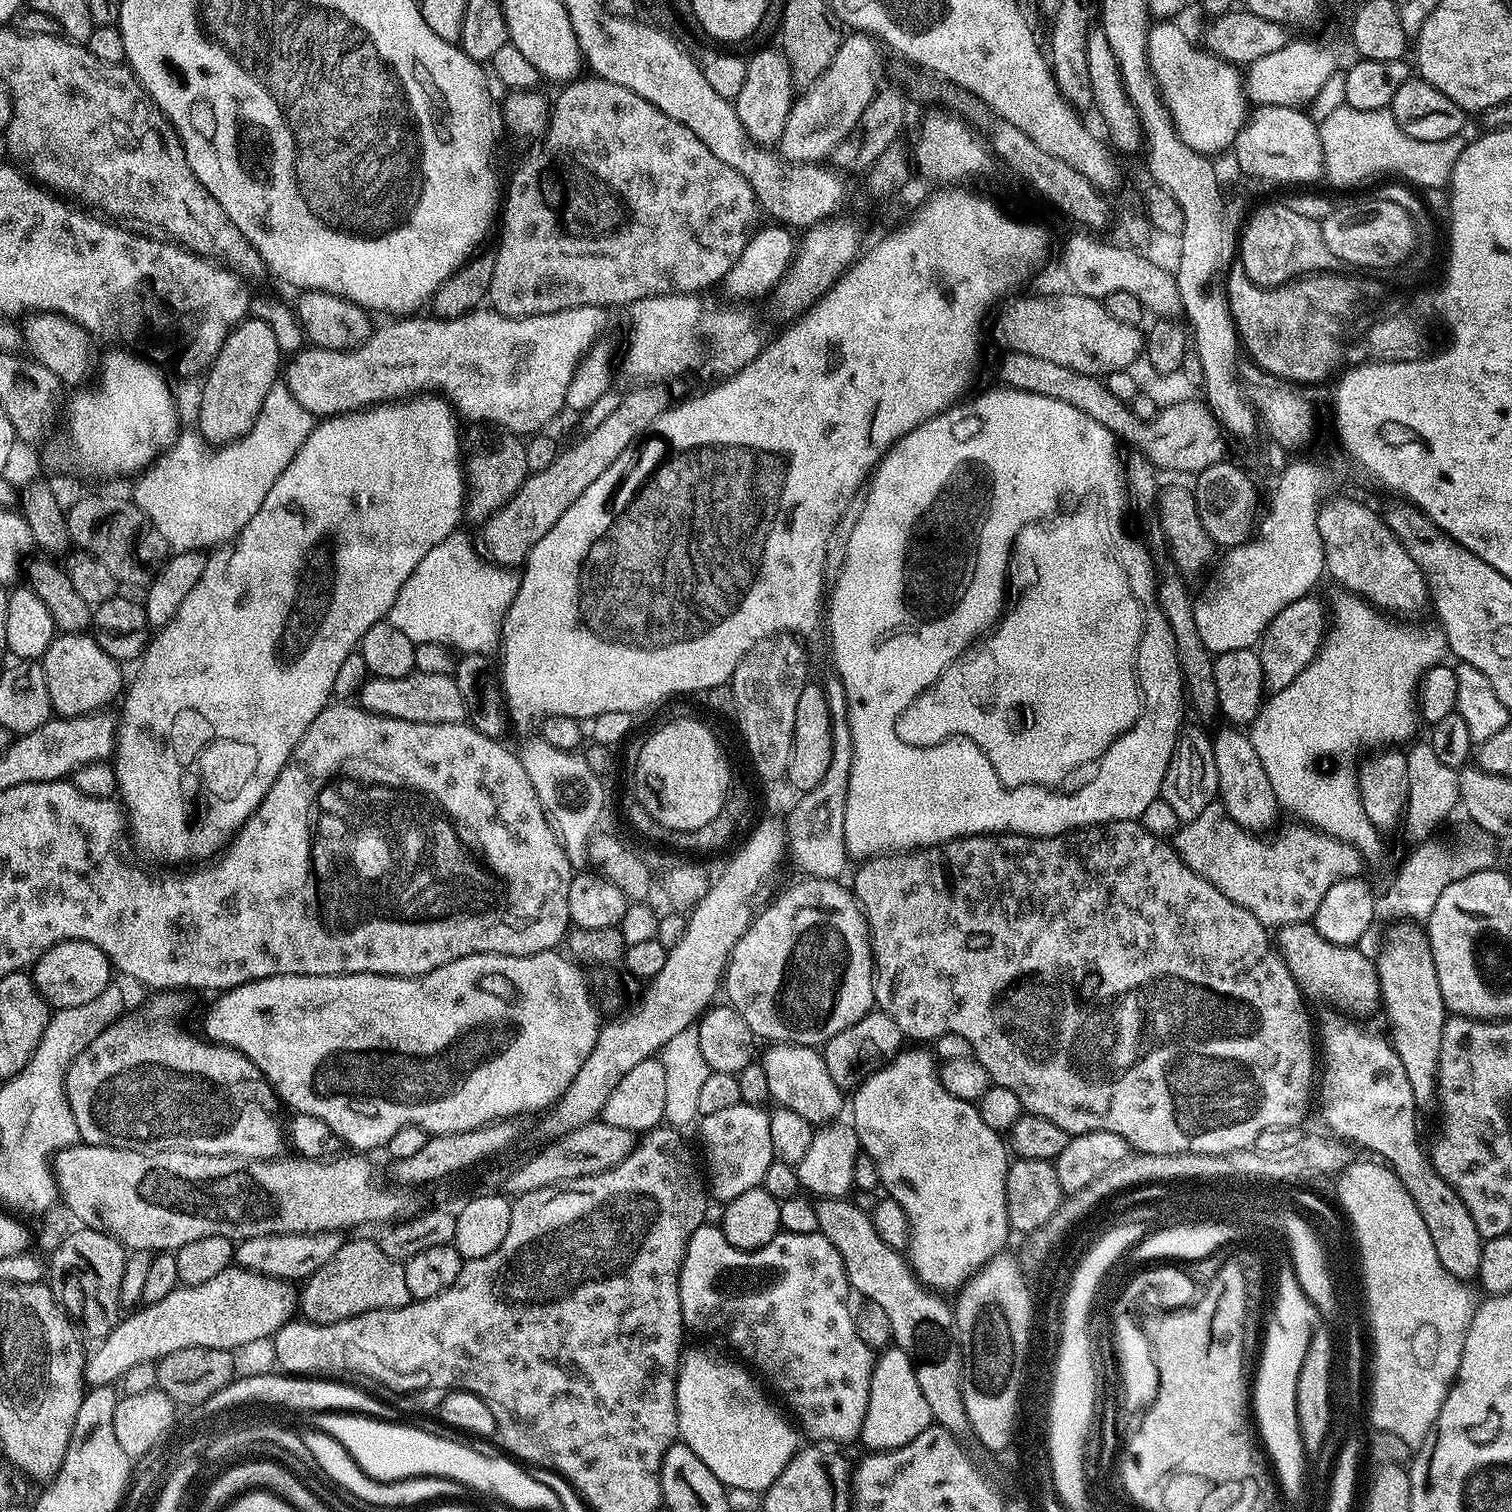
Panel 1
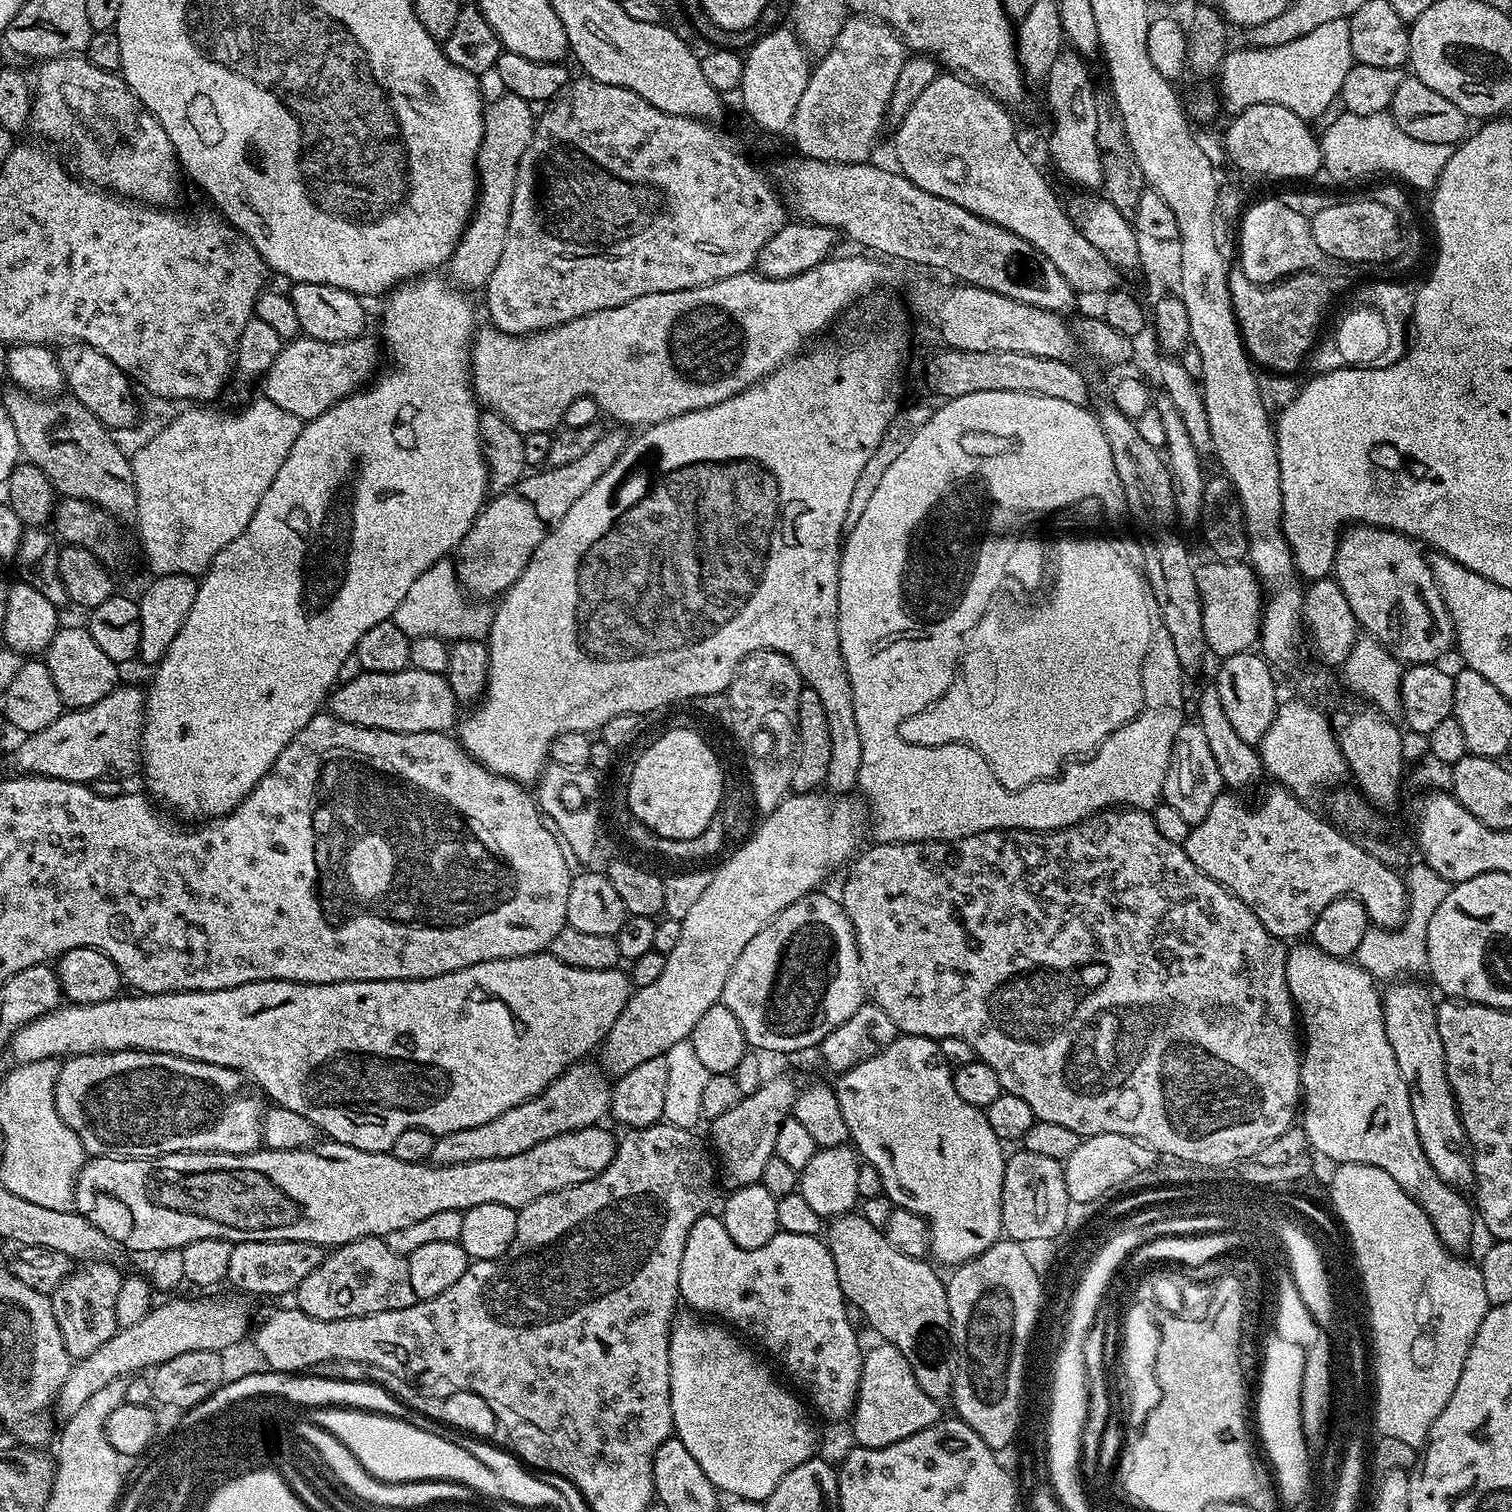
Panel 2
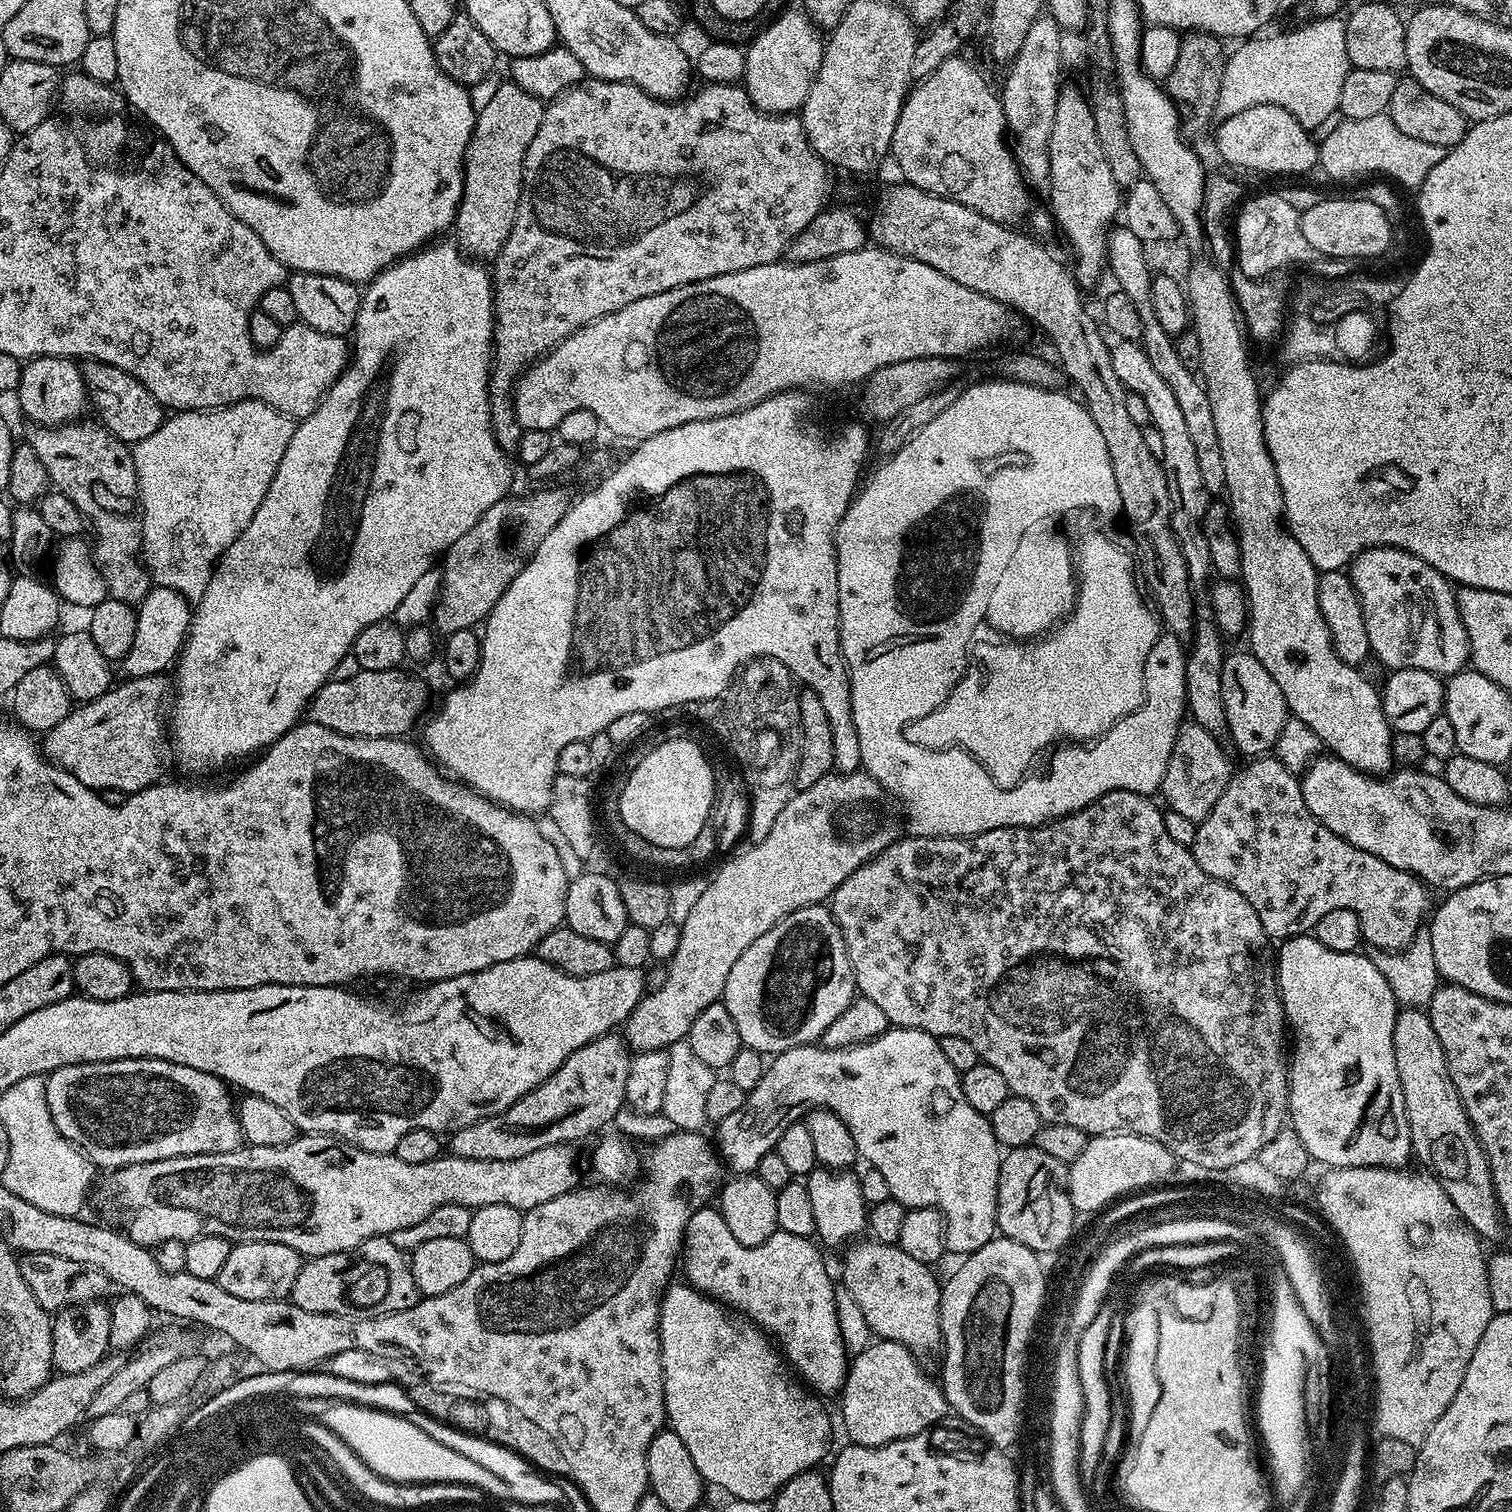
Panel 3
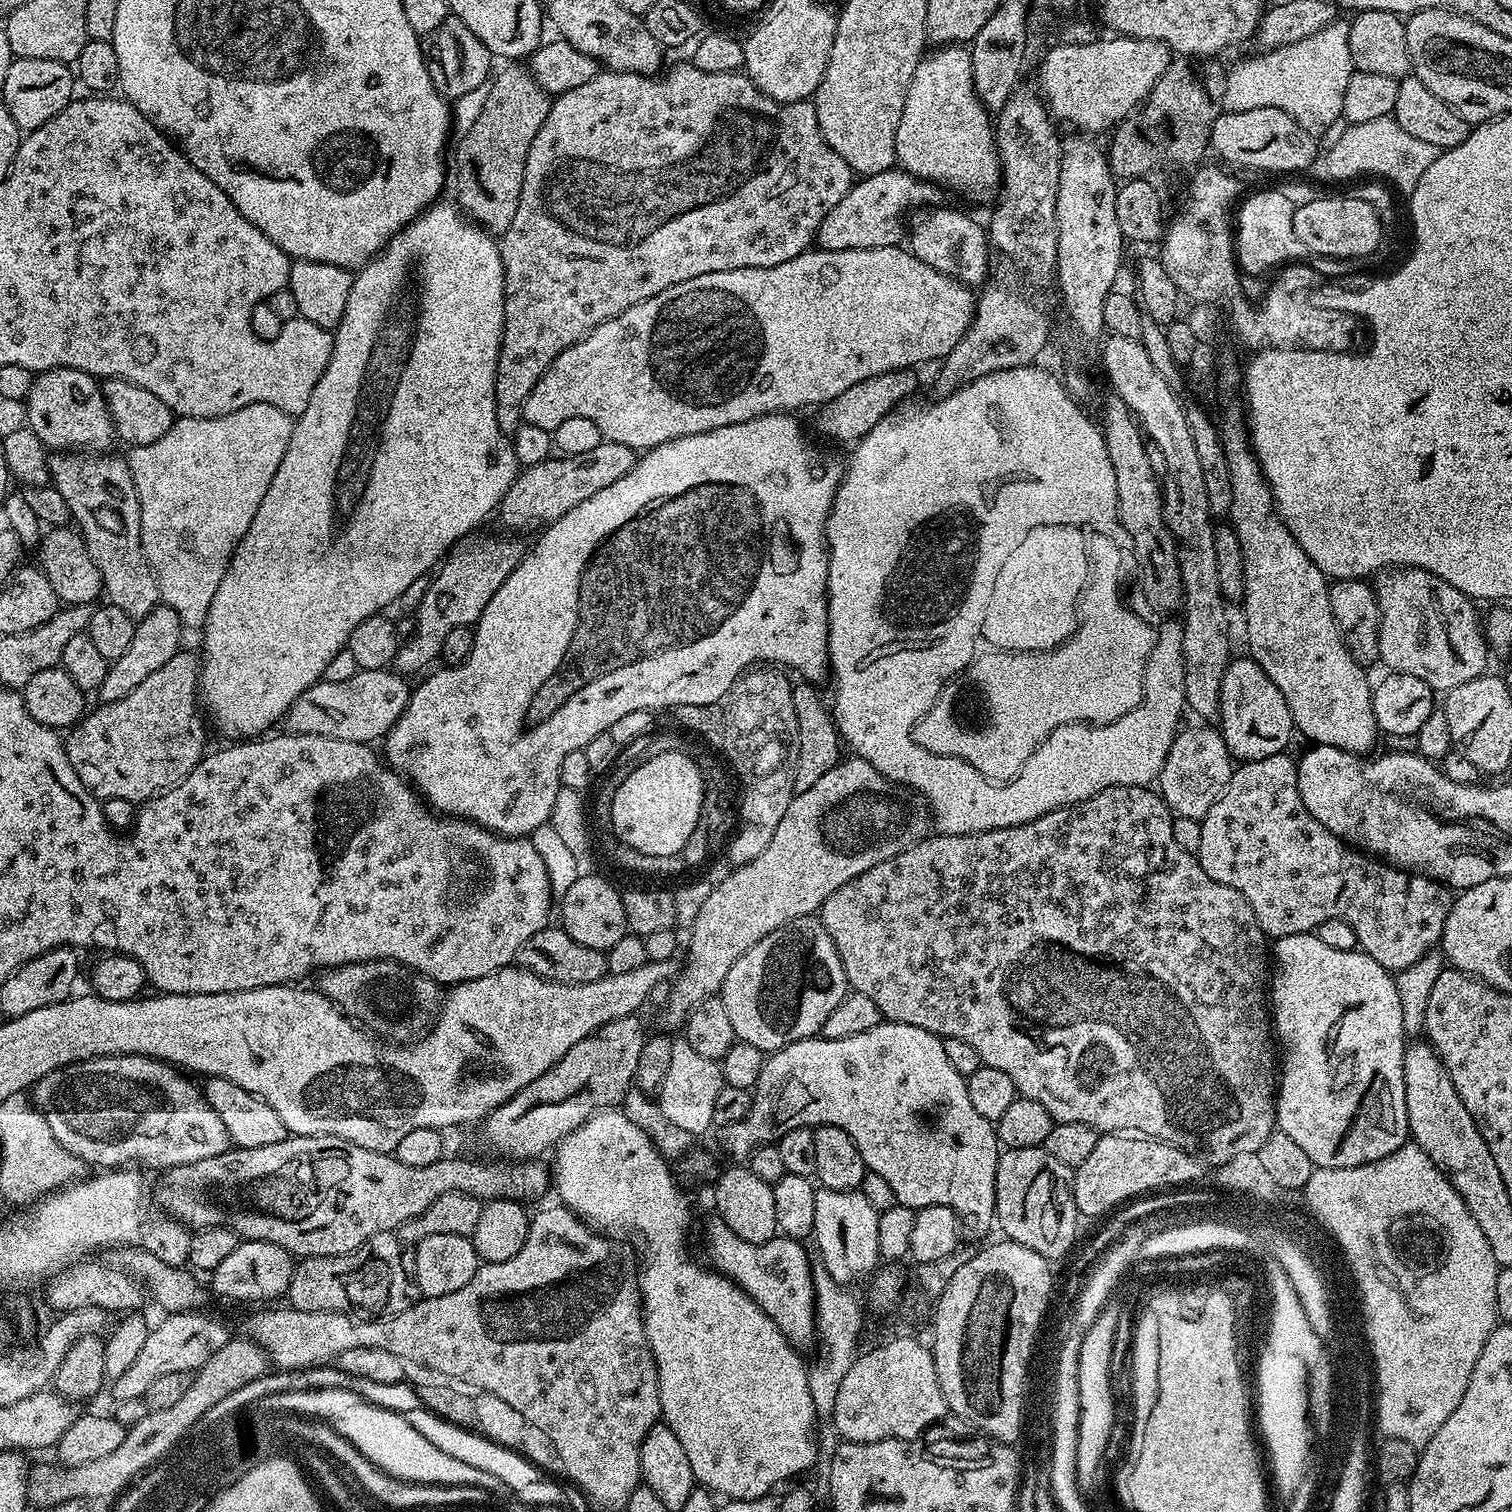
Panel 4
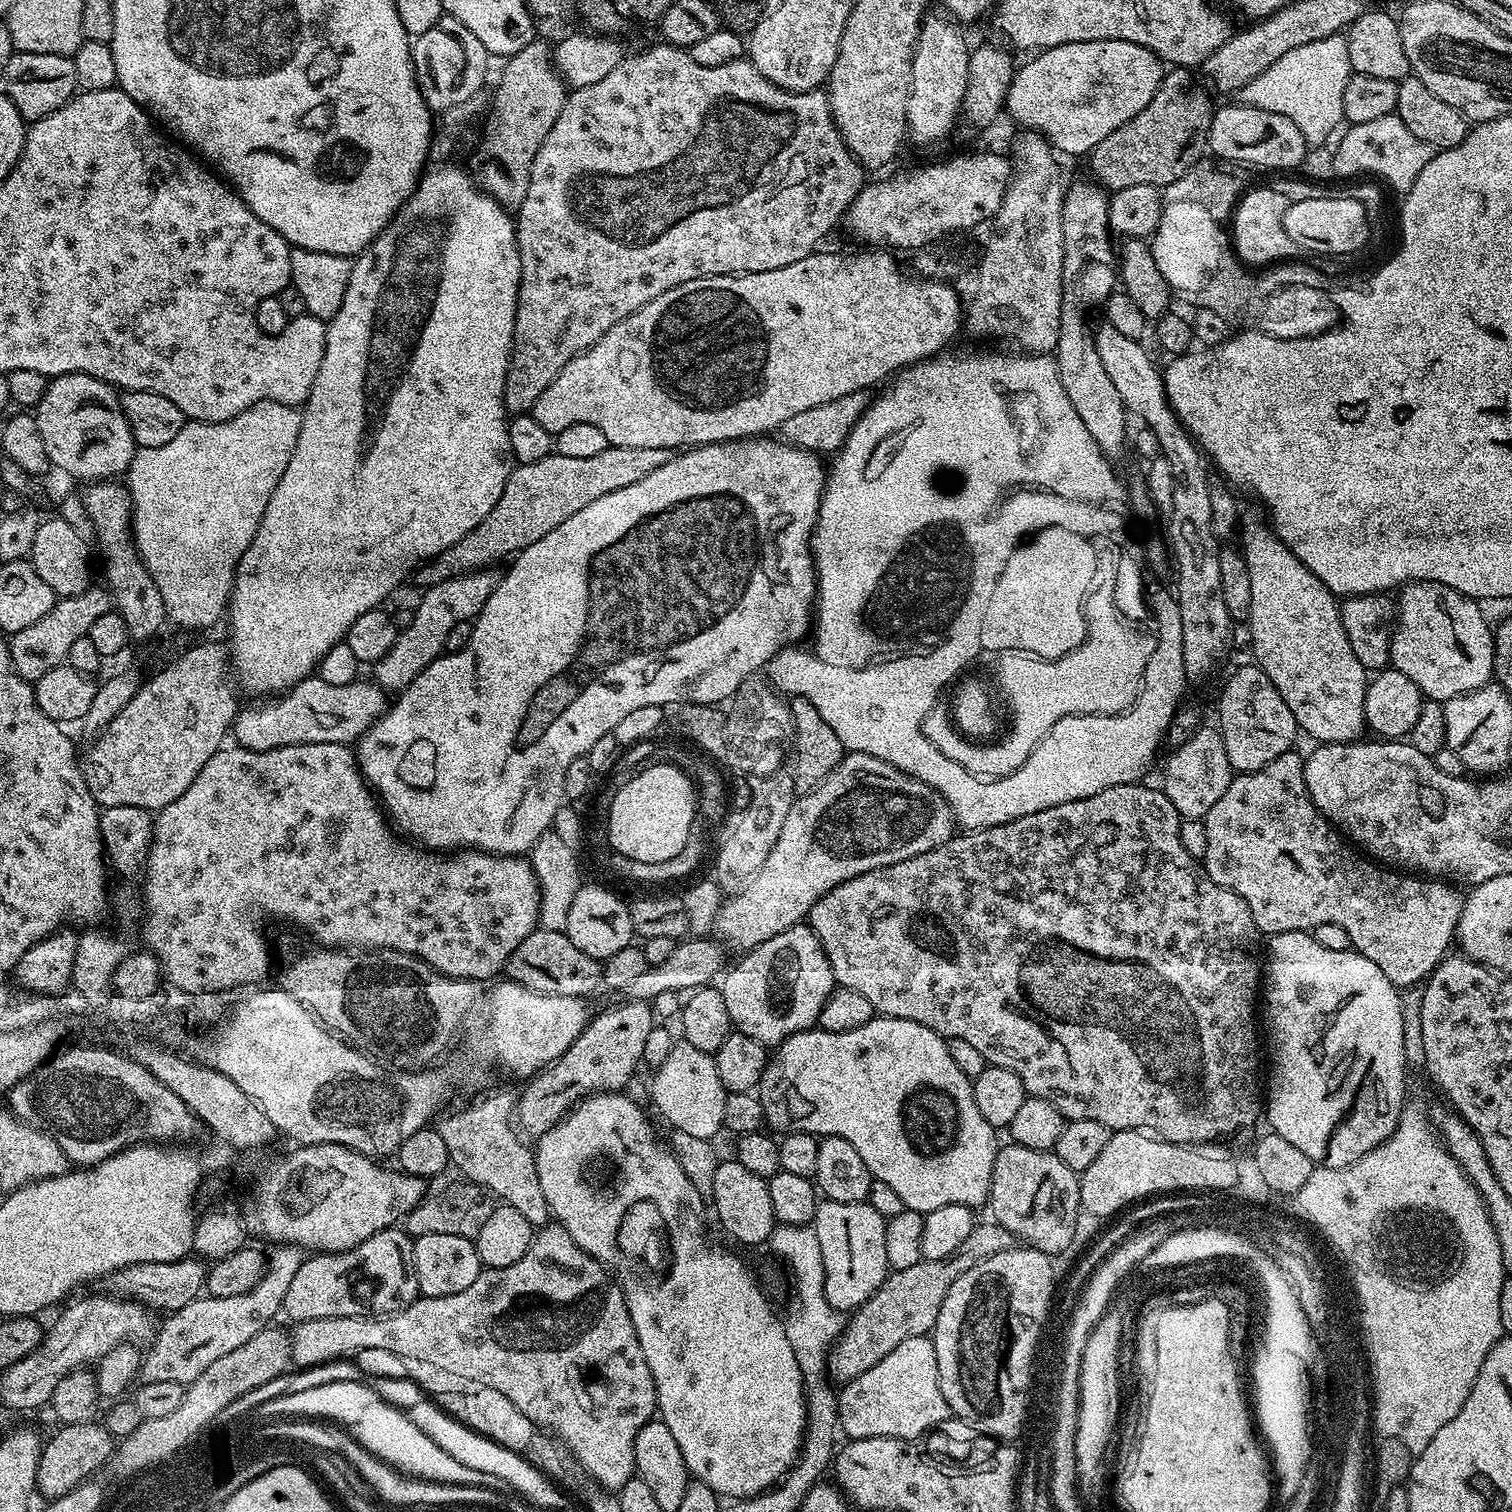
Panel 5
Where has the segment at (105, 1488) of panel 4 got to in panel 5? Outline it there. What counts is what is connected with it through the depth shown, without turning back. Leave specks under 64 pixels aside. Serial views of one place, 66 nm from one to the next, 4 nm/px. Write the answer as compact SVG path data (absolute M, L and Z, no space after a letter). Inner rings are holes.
M276 1327L263 1328L254 1334L254 1338L250 1338L250 1342L242 1342L238 1350L230 1350L230 1354L217 1358L211 1366L206 1366L206 1370L198 1374L194 1383L185 1387L182 1402L178 1402L178 1410L174 1410L174 1414L166 1414L166 1418L141 1419L138 1430L119 1441L118 1451L122 1454L123 1461L120 1471L130 1471L138 1466L138 1462L158 1460L165 1454L187 1449L195 1436L203 1433L204 1427L217 1418L222 1410L251 1397L266 1386L266 1382L289 1371L292 1364L292 1338L287 1331L283 1332Z

